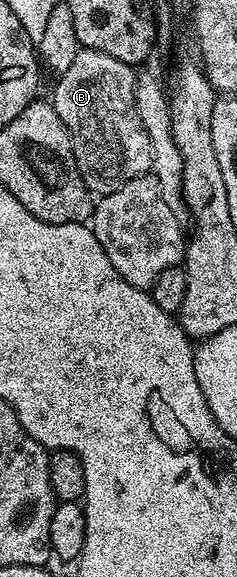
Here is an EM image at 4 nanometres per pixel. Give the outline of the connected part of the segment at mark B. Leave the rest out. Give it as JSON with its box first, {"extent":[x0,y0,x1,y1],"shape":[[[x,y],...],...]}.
{"extent":[51,48,153,194],"shape":[[[82,48],[71,67],[56,81],[51,103],[59,119],[63,119],[63,127],[67,127],[75,163],[90,194],[114,193],[123,183],[144,177],[152,170],[153,144],[147,131],[143,131],[135,105],[137,73],[134,66],[111,59],[111,55],[103,55],[103,51]]]}

